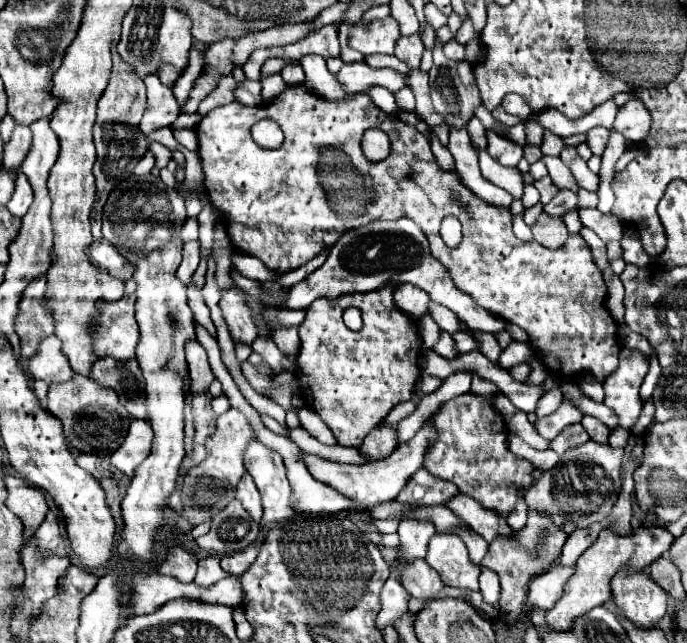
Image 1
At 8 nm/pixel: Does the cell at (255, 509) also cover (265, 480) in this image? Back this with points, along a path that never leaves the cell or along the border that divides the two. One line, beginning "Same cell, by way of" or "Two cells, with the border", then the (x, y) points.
Two cells, with the border (261, 495), (263, 509)

